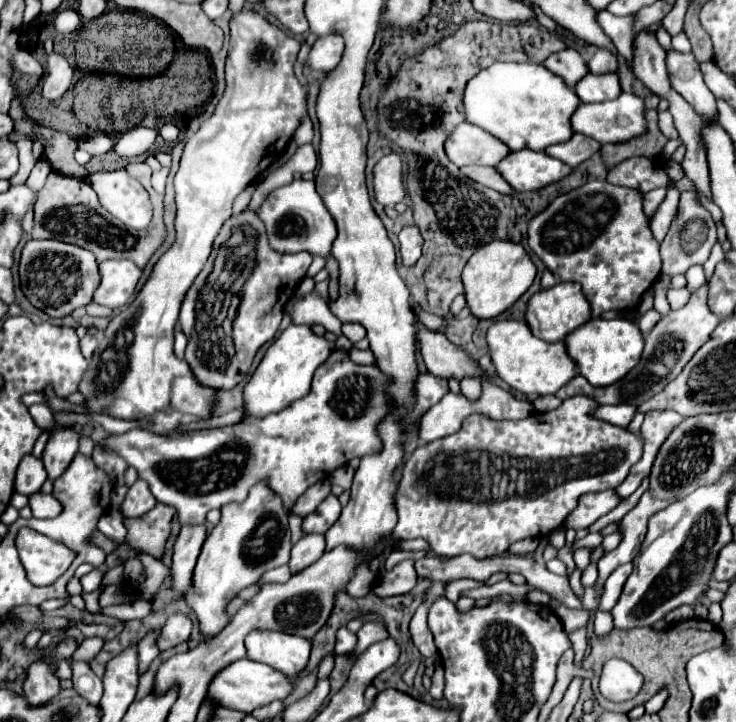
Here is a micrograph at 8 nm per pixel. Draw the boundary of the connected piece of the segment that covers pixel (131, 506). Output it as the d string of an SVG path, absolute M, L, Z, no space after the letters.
M138 479L126 495L126 517L140 517L146 511L150 511L156 505L154 495L150 493L150 487L144 479Z

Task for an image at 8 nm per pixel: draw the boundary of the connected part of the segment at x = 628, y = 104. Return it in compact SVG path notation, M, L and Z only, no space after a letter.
M622 93L614 101L604 101L604 103L590 103L590 105L580 105L576 113L572 115L572 127L574 131L594 137L602 145L606 143L622 143L630 141L634 137L640 137L646 133L646 119L644 119L644 97L636 93Z

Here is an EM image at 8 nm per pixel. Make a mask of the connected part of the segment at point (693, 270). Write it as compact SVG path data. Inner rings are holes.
M694 265L688 269L685 276L687 279L686 288L689 292L694 292L699 289L705 282L706 276L703 271L703 266L701 265Z

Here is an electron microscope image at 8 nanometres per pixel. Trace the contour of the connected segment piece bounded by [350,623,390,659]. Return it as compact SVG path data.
M364 623L356 635L358 635L358 643L356 643L354 651L350 653L352 659L356 659L356 655L364 653L372 643L378 643L378 641L384 641L390 637L384 623Z

